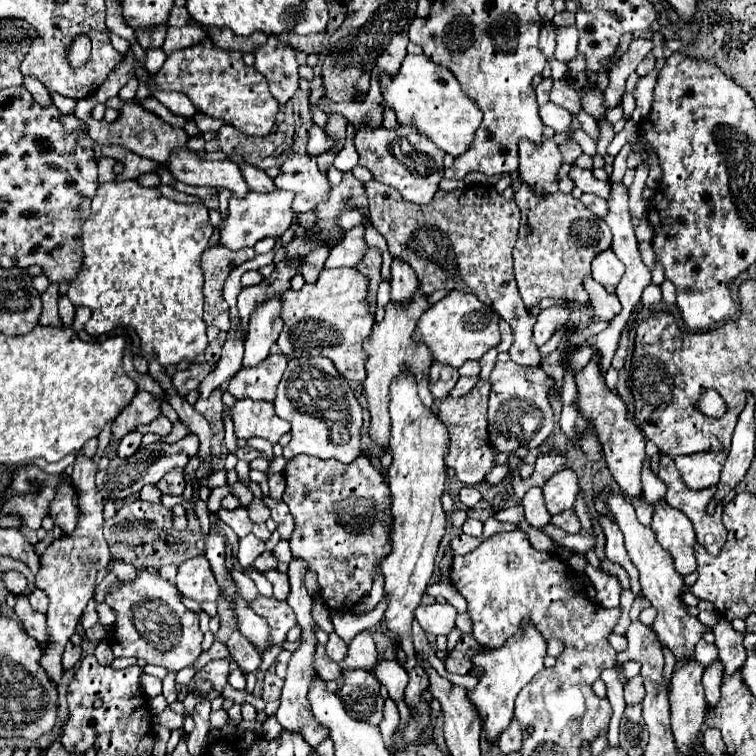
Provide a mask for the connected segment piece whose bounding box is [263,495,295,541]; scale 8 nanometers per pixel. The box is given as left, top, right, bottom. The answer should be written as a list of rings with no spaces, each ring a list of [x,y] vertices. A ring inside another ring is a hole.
[[[263,495],[263,503],[271,509],[271,519],[277,521],[277,525],[279,525],[277,531],[279,531],[281,539],[289,541],[289,537],[293,533],[293,527],[295,527],[293,517],[289,513],[289,507],[283,501],[275,501],[273,497],[265,497],[265,495]]]

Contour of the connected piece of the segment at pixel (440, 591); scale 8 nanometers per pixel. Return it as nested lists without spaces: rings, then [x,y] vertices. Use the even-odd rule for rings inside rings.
[[[433,583],[433,585],[429,585],[427,589],[425,589],[425,593],[427,595],[433,595],[433,597],[445,597],[447,599],[447,603],[451,603],[459,613],[463,613],[463,611],[467,611],[467,603],[465,603],[465,599],[455,591],[455,585],[453,583]]]

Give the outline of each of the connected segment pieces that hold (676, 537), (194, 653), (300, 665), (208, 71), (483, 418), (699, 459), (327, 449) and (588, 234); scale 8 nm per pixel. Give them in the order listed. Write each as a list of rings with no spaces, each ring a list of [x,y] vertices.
[[[665,501],[651,503],[653,505],[653,521],[651,529],[657,533],[657,541],[665,547],[675,563],[675,571],[687,575],[697,569],[695,561],[695,531],[691,521],[683,511],[669,507]]]
[[[137,571],[137,579],[129,585],[119,583],[107,597],[107,603],[117,611],[111,635],[111,651],[115,657],[137,657],[167,671],[181,671],[191,667],[201,655],[203,633],[197,615],[177,599],[175,583],[161,579],[157,571]]]
[[[293,559],[289,563],[289,581],[291,581],[291,593],[287,597],[287,603],[293,607],[295,615],[297,615],[297,625],[301,627],[301,637],[299,637],[299,647],[293,651],[291,661],[289,661],[289,669],[287,669],[287,677],[285,677],[285,685],[283,685],[283,695],[281,695],[281,705],[275,713],[277,721],[281,723],[283,729],[287,731],[295,731],[301,733],[303,739],[311,745],[317,747],[325,737],[327,737],[327,729],[315,719],[315,715],[311,715],[311,705],[307,703],[307,691],[311,689],[311,679],[315,679],[315,667],[313,667],[313,655],[315,655],[315,645],[317,645],[317,637],[315,637],[315,619],[311,615],[313,611],[313,599],[307,593],[305,585],[303,585],[303,577],[307,573],[307,563],[303,563],[301,559]]]
[[[209,39],[171,53],[167,63],[163,63],[163,67],[157,71],[155,85],[159,91],[185,93],[197,111],[211,117],[221,117],[229,125],[241,129],[245,135],[263,137],[275,127],[279,103],[269,93],[265,77],[255,67],[245,65],[243,53],[215,49]]]
[[[481,379],[479,383],[483,383],[483,389],[481,385],[477,385],[465,397],[445,397],[439,405],[439,419],[447,425],[451,437],[451,447],[445,463],[447,467],[457,471],[457,479],[465,485],[483,483],[485,475],[495,467],[495,449],[487,439],[487,397],[491,385],[485,379]]]
[[[705,451],[687,457],[675,457],[675,465],[683,475],[683,481],[689,489],[705,489],[717,485],[719,473],[723,469],[727,451]]]
[[[325,357],[293,359],[277,387],[275,411],[281,419],[291,423],[291,441],[283,447],[283,457],[293,459],[295,455],[313,455],[319,459],[341,459],[351,463],[359,455],[367,455],[361,445],[363,409],[357,399],[345,399],[347,381],[337,373],[333,363]]]
[[[521,183],[515,191],[515,201],[521,209],[521,227],[513,259],[525,309],[539,305],[545,297],[587,303],[589,295],[583,289],[583,279],[591,275],[591,259],[611,247],[611,229],[607,223],[591,213],[579,199],[561,191],[539,195],[527,183]]]

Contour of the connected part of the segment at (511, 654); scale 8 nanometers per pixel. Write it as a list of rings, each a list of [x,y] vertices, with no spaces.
[[[523,619],[513,639],[507,639],[507,643],[501,645],[499,649],[483,649],[473,657],[473,665],[483,667],[483,675],[479,679],[479,685],[469,693],[469,699],[479,709],[489,743],[493,743],[501,735],[501,731],[511,723],[513,701],[517,693],[543,669],[545,651],[547,641],[543,639],[543,635],[535,629],[535,625],[529,619]]]

